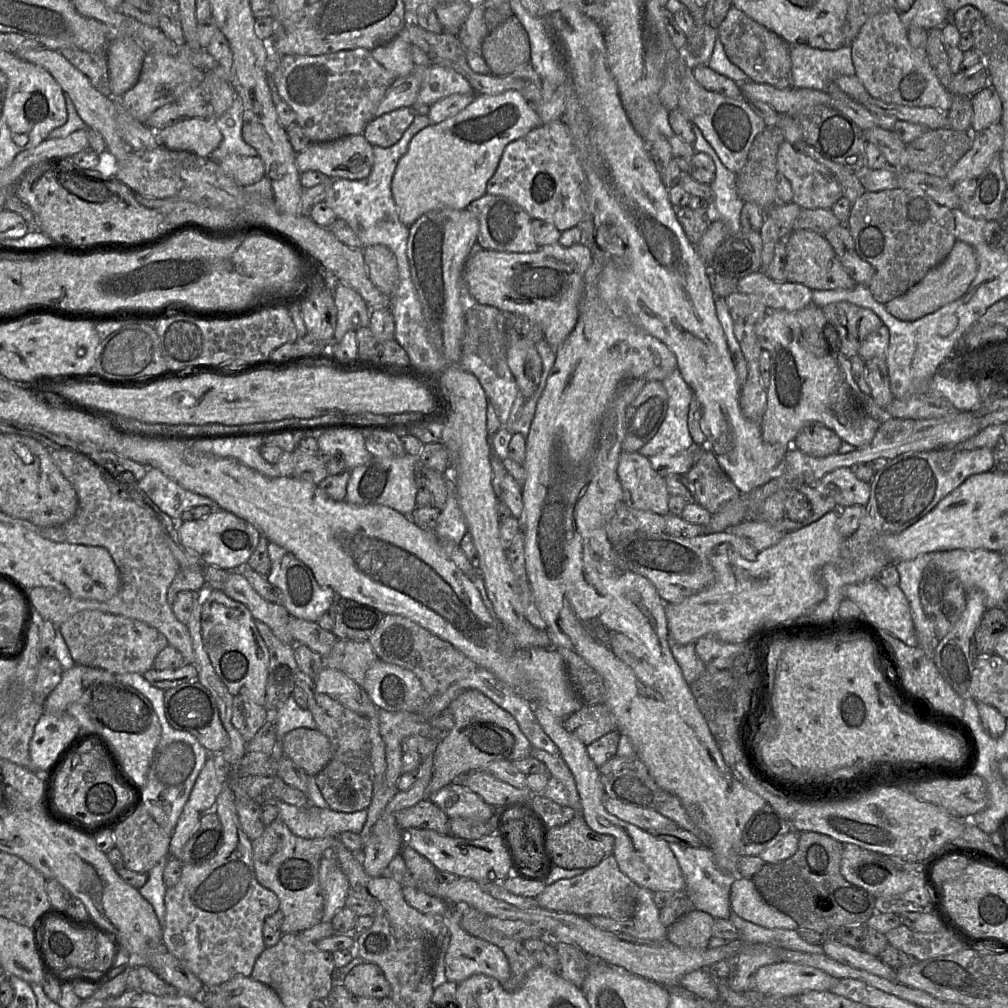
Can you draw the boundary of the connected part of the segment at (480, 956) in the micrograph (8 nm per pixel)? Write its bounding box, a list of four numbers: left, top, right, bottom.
[443,905,510,984]

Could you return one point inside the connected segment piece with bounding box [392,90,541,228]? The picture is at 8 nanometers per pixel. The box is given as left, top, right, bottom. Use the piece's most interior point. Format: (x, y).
(449, 164)

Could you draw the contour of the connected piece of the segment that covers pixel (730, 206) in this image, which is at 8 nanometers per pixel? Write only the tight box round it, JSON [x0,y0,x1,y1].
[688,125,744,237]

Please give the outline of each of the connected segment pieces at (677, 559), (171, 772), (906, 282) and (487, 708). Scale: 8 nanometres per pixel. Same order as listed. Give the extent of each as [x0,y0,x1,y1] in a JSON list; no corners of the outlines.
[[612,530,758,603],[114,672,209,836],[846,187,957,304],[424,691,533,799]]

